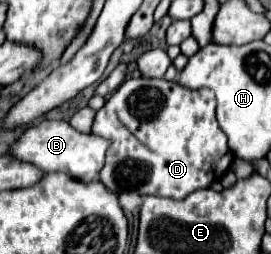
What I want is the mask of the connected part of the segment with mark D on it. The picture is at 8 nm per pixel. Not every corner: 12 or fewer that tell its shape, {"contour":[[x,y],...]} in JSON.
{"contour":[[129,78],[97,112],[111,192],[181,200],[233,164],[213,90]]}

